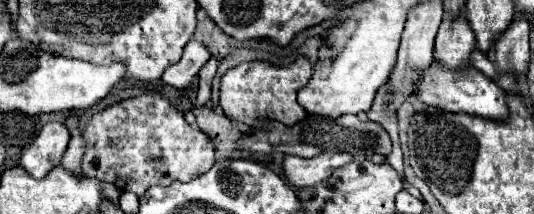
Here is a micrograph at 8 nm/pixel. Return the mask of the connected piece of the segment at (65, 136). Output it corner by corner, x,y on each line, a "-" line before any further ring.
48,122
36,140
26,148
18,166
24,168
32,178
44,178
54,166
60,164
66,146
70,142
70,132
60,122

